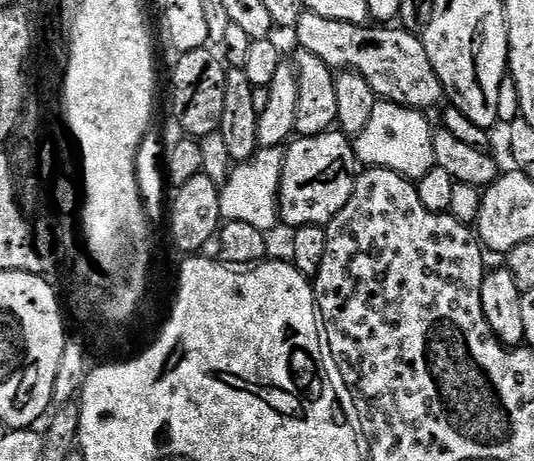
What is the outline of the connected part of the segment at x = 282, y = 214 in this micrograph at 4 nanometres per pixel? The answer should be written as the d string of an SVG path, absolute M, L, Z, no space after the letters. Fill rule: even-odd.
M334 128L319 136L297 136L288 143L281 169L277 193L279 218L290 228L326 227L351 200L353 184L359 173L359 163L350 135Z

